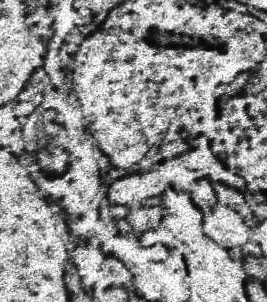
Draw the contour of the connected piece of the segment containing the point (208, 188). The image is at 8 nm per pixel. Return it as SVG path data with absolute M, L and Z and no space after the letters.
M199 182L193 186L193 200L199 204L203 198L211 204L211 206L217 206L217 194L215 194L215 188L211 184L205 184L205 182Z

